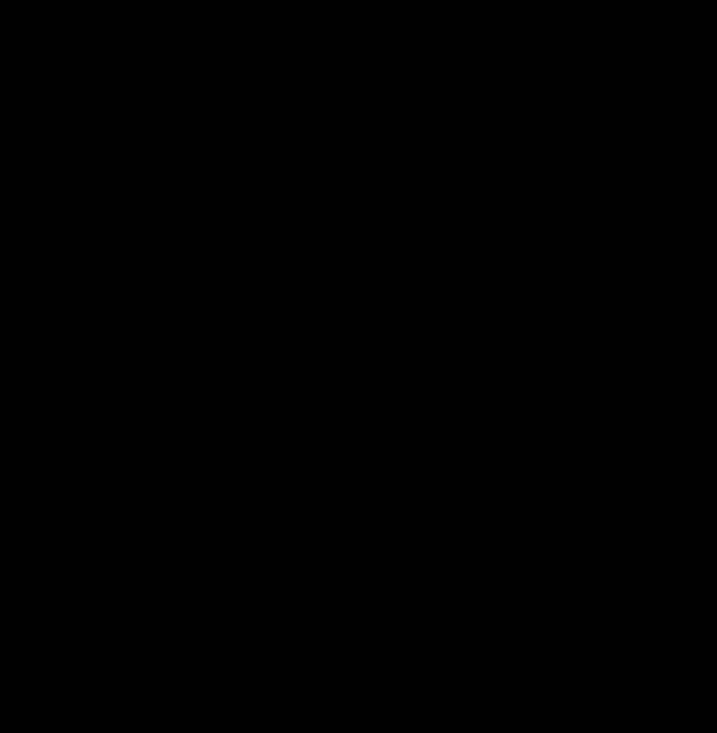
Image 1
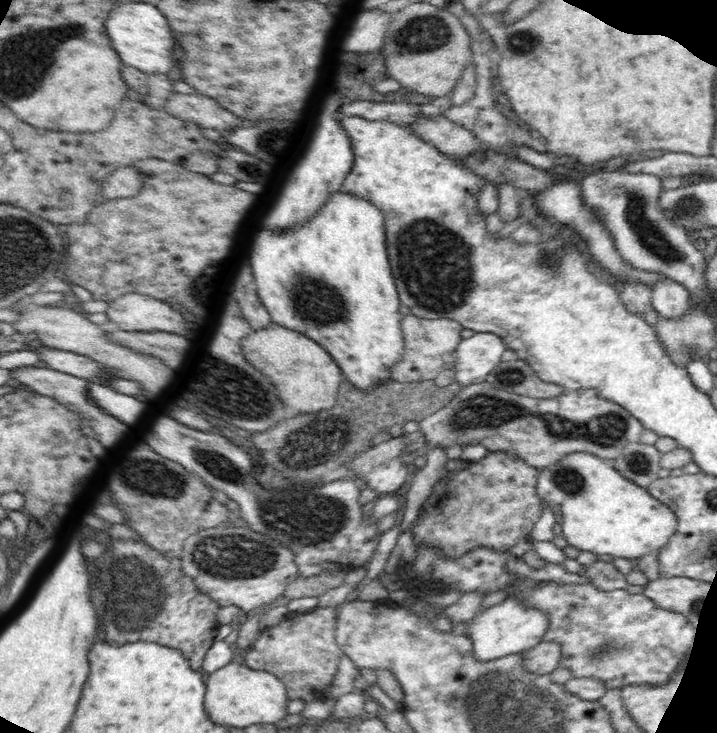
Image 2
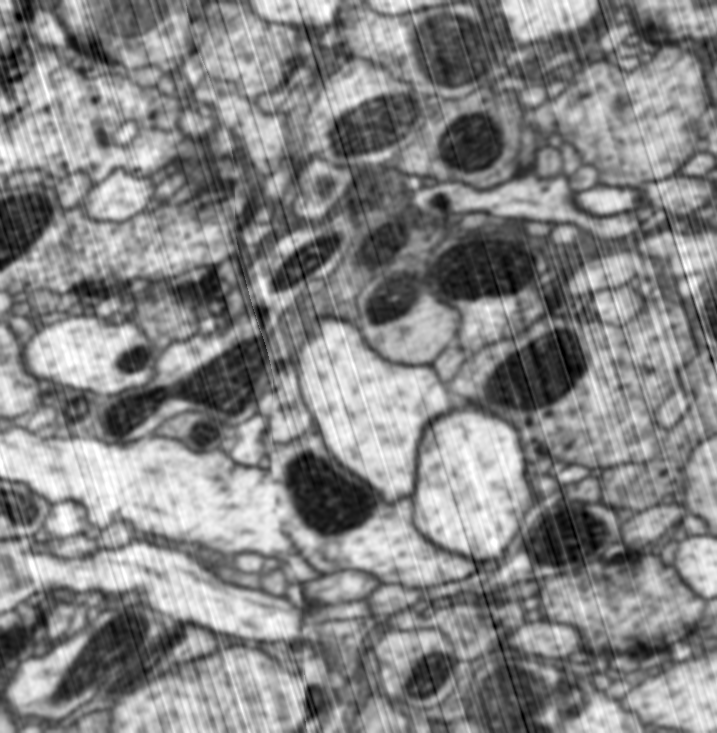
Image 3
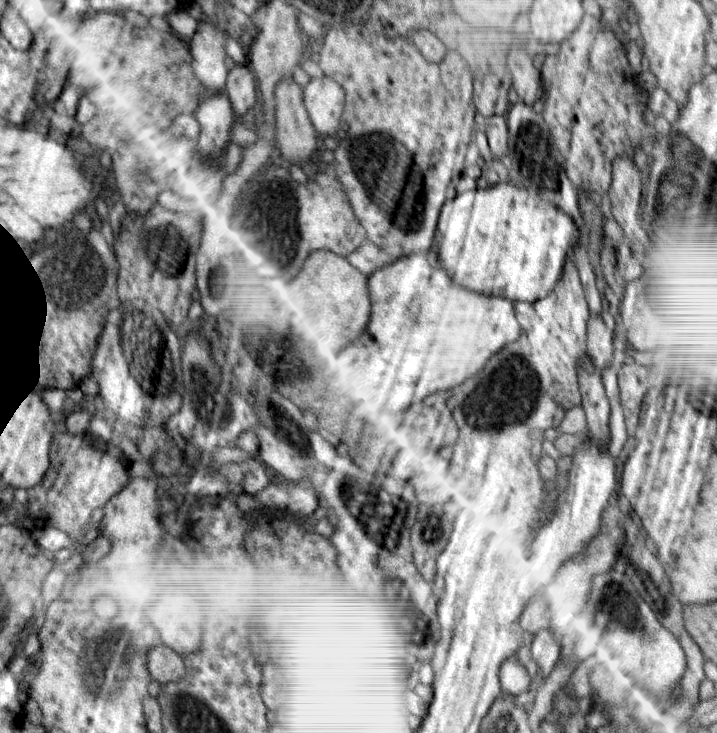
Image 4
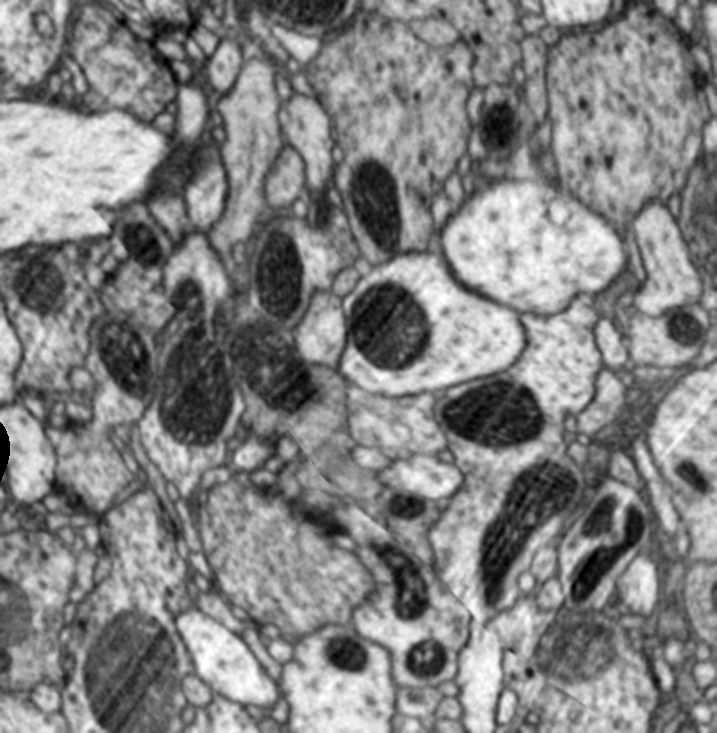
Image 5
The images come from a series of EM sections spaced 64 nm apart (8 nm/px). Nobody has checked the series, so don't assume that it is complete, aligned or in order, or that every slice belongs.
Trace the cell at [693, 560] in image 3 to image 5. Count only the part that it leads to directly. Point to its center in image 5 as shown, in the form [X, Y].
[578, 2]

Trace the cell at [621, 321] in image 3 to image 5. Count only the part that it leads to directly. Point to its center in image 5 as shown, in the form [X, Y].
[305, 127]

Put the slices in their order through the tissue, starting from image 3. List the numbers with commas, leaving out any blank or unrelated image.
3, 4, 2, 5

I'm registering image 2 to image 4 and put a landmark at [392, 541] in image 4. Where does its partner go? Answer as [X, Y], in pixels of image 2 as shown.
[510, 411]

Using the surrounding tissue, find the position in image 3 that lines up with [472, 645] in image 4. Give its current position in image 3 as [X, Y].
[97, 479]

